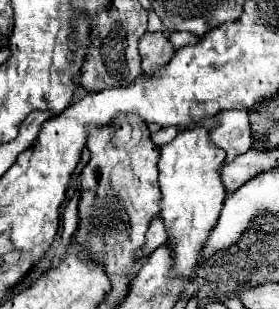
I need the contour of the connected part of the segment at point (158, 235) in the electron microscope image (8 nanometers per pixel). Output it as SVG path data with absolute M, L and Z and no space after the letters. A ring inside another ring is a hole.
M155 218L155 222L153 222L153 226L149 228L149 234L147 234L147 242L145 242L145 248L139 252L139 256L141 258L147 258L157 246L161 246L161 244L165 244L167 242L167 228L165 228L165 224L163 224L163 220L161 218Z

